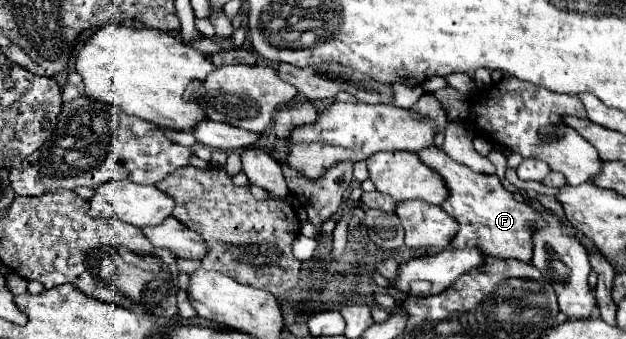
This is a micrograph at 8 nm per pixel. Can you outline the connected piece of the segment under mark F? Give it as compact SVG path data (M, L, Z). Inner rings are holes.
M430 147L418 153L418 157L438 171L450 191L450 197L442 203L442 209L454 217L460 225L456 237L452 239L454 249L474 247L484 253L484 257L500 257L500 259L518 259L528 263L532 259L532 233L544 225L536 209L532 209L524 201L516 201L510 191L500 185L496 175L480 175L472 169L448 159L440 147Z

